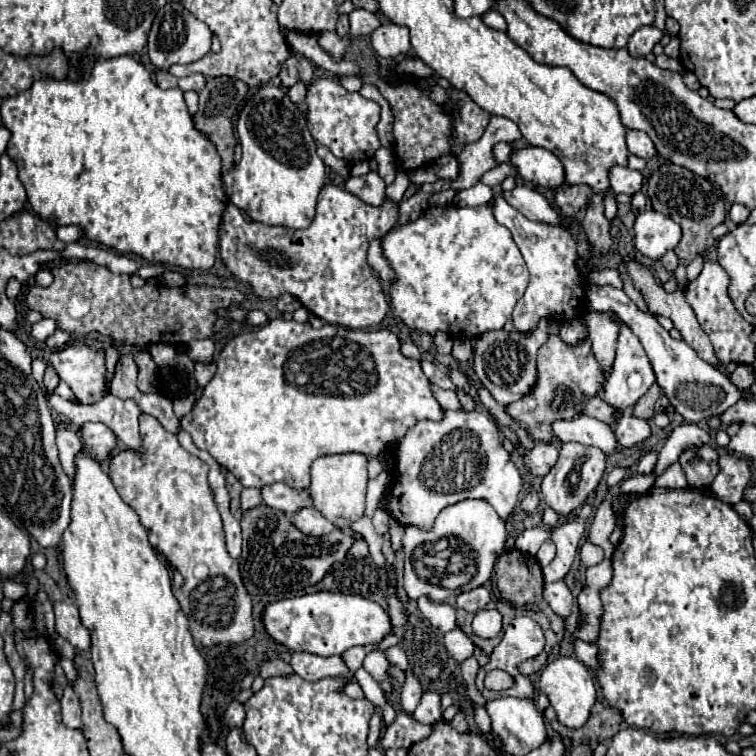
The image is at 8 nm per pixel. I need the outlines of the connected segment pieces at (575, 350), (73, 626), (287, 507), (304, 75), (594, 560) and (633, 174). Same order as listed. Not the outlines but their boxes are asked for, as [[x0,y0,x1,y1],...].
[[506,336,604,442],[54,602,90,652],[262,482,312,514],[298,58,314,86],[580,540,604,568],[610,166,644,194]]

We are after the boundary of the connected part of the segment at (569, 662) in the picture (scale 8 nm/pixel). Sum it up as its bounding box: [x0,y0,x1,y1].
[540,656,596,728]

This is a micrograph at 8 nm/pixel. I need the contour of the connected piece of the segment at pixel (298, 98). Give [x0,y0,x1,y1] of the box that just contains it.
[288,82,306,104]

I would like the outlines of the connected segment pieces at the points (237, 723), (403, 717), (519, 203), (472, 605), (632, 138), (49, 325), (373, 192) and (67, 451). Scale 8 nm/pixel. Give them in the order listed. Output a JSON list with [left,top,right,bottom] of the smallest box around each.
[[222,700,246,728],[380,712,434,750],[500,186,562,224],[456,586,490,612],[626,130,656,160],[32,318,58,340],[344,172,386,206],[56,422,82,478]]

